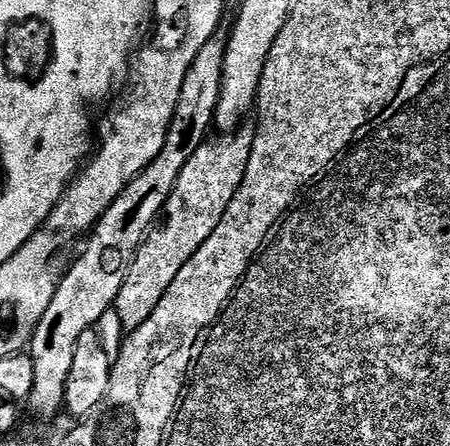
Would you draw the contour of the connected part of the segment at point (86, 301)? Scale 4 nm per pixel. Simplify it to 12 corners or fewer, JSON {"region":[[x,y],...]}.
{"region":[[225,41],[202,46],[166,146],[114,198],[32,335],[30,411],[64,408],[78,338],[113,311],[213,127]]}

